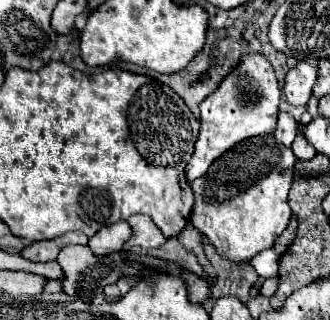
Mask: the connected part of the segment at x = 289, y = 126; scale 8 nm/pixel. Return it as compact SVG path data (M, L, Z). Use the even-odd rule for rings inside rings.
M280 112L278 114L278 126L274 130L274 136L278 138L278 142L282 142L286 146L292 146L294 138L296 138L296 128L298 128L298 122L292 118L292 114Z

